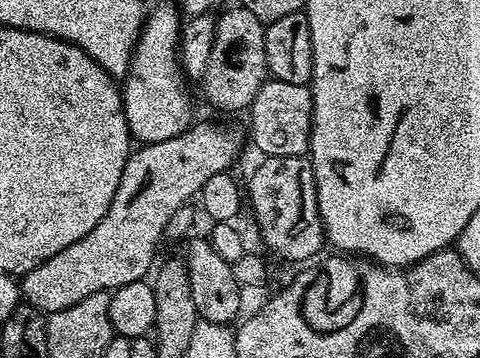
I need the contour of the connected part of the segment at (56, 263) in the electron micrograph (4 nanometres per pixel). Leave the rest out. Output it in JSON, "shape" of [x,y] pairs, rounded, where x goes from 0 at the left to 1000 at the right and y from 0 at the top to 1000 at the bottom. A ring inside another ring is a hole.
{"shape":[[[415,338],[400,341],[369,383],[352,383],[352,394],[283,408],[252,483],[252,517],[244,517],[244,539],[235,539],[235,561],[206,626],[183,656],[169,662],[169,673],[152,673],[152,684],[127,696],[127,707],[102,718],[46,771],[44,824],[54,855],[92,874],[125,869],[144,863],[144,852],[160,841],[177,841],[177,830],[194,830],[194,818],[229,818],[288,779],[304,782],[317,754],[315,732],[323,723],[323,687],[342,676],[340,642],[352,612],[369,584],[396,570],[413,547],[435,494],[452,494],[452,483],[463,478],[479,480],[496,433],[498,411],[469,358]]]}

